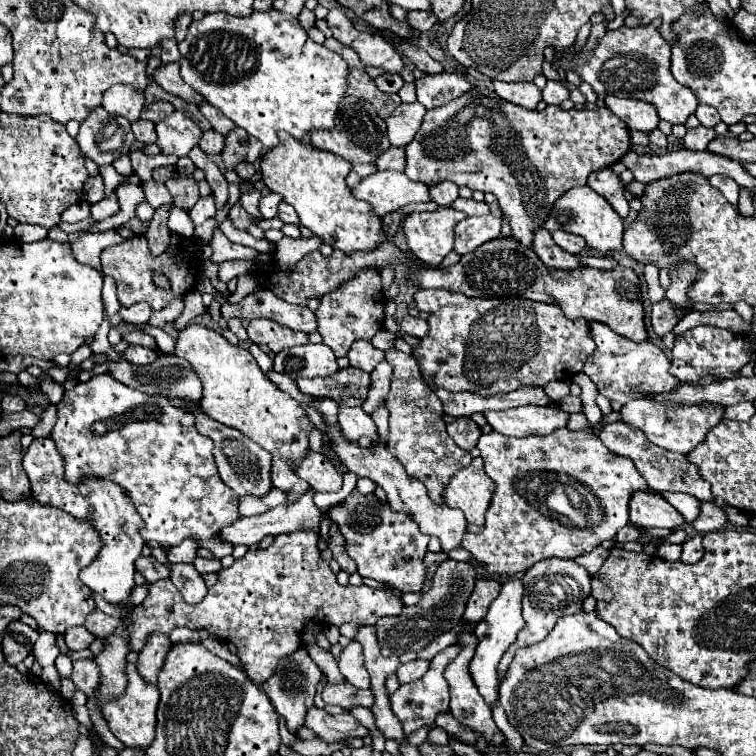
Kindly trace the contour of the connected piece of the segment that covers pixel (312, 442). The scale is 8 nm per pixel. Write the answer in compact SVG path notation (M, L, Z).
M311 429L309 433L309 449L311 451L317 451L317 453L323 453L325 455L325 441L323 441L323 433L319 429Z

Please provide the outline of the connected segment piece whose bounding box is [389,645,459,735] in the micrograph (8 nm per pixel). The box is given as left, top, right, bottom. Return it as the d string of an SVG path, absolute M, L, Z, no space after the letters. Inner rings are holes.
M457 645L447 647L447 651L441 651L439 655L435 655L435 659L431 661L429 671L421 679L413 681L413 683L407 683L407 685L401 685L395 693L389 695L391 709L399 717L399 721L403 723L403 731L407 735L417 731L423 725L433 725L435 723L435 715L439 715L443 711L449 711L449 687L447 687L447 681L443 679L443 669L447 667L447 663L453 659L453 655L457 651L459 651Z

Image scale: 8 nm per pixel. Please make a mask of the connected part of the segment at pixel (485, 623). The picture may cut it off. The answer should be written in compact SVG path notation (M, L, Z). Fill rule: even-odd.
M519 579L505 581L503 587L501 587L499 597L491 603L489 613L485 615L485 619L475 625L475 635L479 637L479 645L477 645L477 649L475 649L475 657L471 659L469 673L471 673L471 679L473 679L473 683L475 683L477 691L479 691L479 695L485 699L485 703L487 703L489 707L493 707L495 701L499 699L499 693L497 693L497 687L499 687L497 665L499 665L501 657L505 655L505 651L509 649L509 645L515 643L517 633L525 627L523 617L521 617L521 599L523 599L521 581L519 581Z

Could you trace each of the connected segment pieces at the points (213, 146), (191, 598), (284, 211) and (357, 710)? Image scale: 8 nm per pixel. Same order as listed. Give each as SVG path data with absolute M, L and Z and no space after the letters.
M205 131L201 141L199 141L199 147L207 155L219 155L223 151L223 147L225 147L225 137L221 133L217 133L217 131Z
M175 563L169 569L173 585L181 591L187 603L199 603L207 595L207 585L191 563Z
M285 201L279 205L279 219L283 223L293 223L293 225L299 225L299 217L295 213L295 209L291 205L287 205Z
M353 707L351 711L349 711L351 715L355 715L355 719L359 721L359 723L363 723L365 727L371 727L371 731L375 731L375 735L373 735L373 739L383 739L381 735L379 735L379 729L375 727L375 719L373 719L373 713L369 711L369 709L365 709L365 707Z

